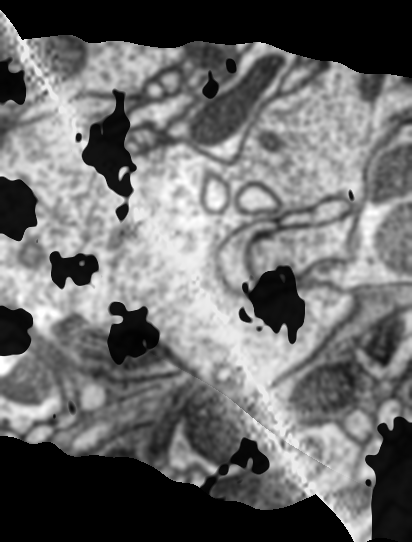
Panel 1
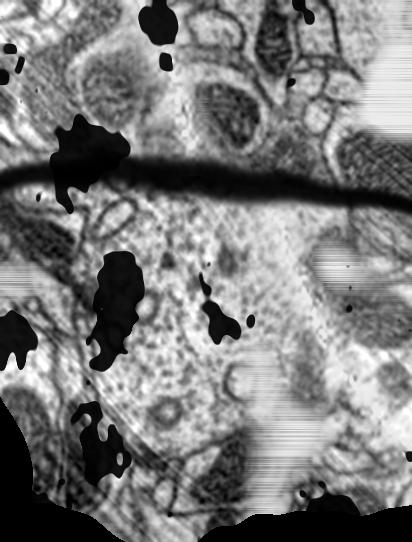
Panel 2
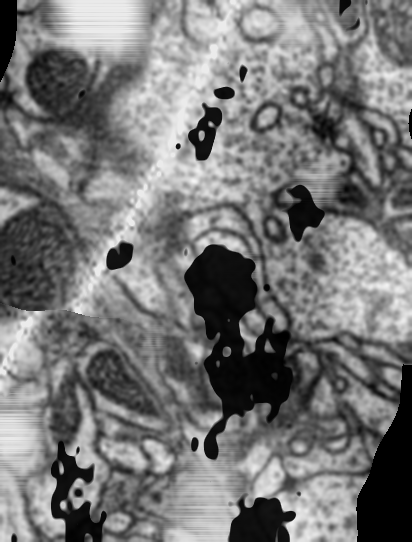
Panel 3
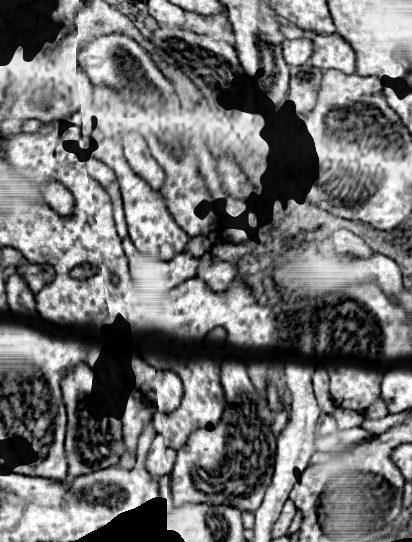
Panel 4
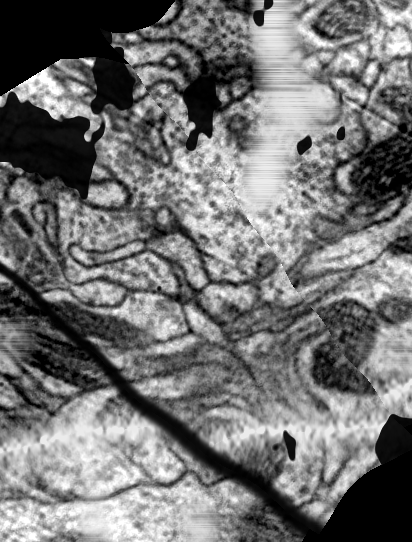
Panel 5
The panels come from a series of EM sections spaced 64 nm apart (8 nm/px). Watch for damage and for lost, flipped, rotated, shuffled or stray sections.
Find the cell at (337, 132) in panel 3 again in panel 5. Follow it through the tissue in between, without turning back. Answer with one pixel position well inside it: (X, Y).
(149, 109)

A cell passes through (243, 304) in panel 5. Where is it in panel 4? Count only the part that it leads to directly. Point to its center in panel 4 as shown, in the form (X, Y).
(218, 275)

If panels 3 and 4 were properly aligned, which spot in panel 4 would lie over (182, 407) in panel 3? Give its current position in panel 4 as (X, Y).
(149, 61)

